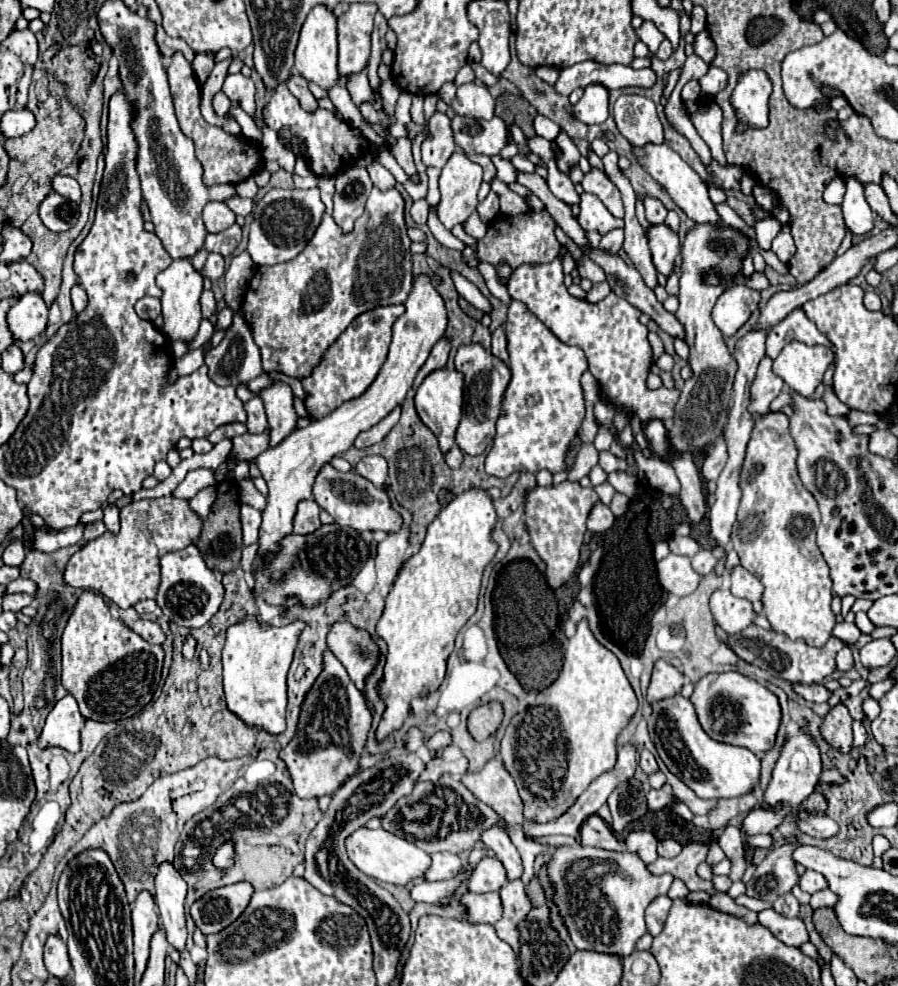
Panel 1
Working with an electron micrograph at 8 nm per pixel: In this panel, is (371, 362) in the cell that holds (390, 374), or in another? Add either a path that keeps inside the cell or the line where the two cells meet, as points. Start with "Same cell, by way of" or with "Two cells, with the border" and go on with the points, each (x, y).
Two cells, with the border (340, 407), (347, 401), (361, 397), (381, 372), (392, 343), (393, 323), (400, 316)

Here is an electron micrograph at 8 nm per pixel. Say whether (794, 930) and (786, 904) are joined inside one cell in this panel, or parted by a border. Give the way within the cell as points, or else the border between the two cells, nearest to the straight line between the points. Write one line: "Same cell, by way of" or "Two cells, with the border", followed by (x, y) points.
Two cells, with the border (772, 908), (783, 917), (795, 918), (799, 916)

